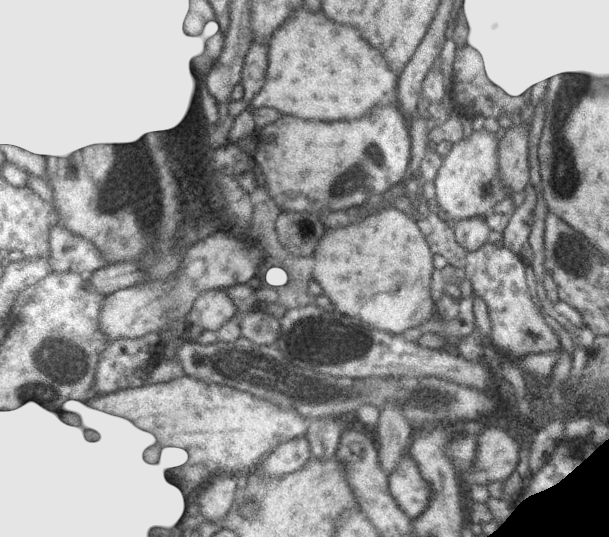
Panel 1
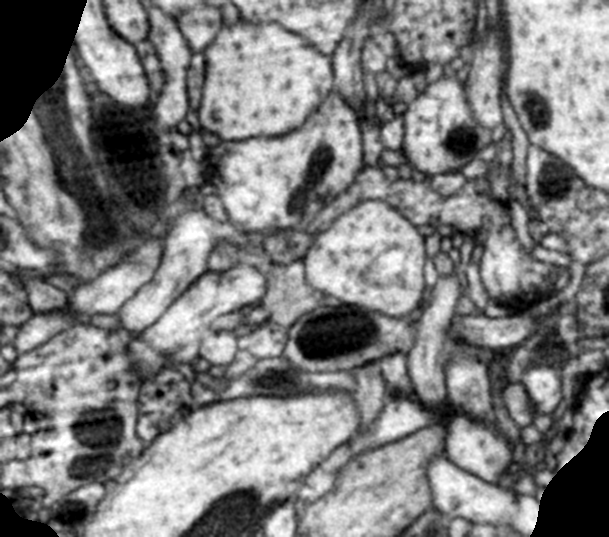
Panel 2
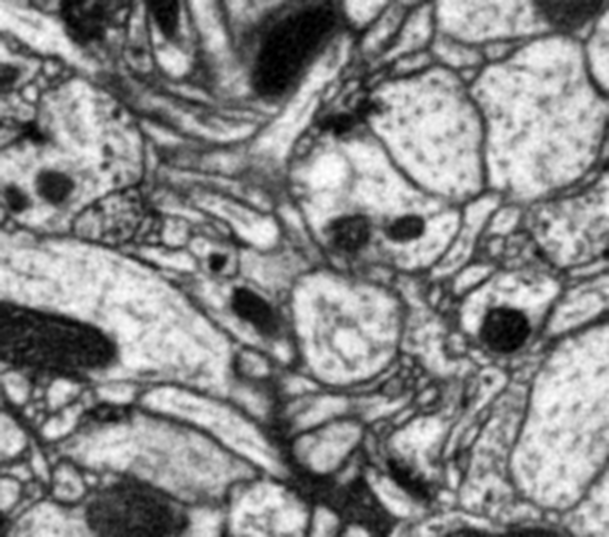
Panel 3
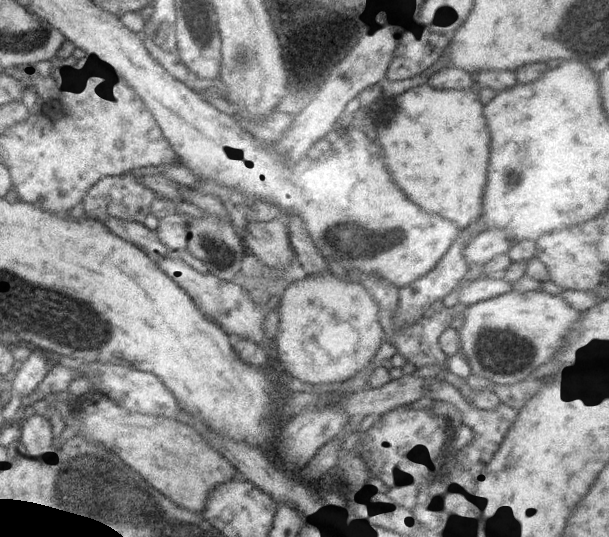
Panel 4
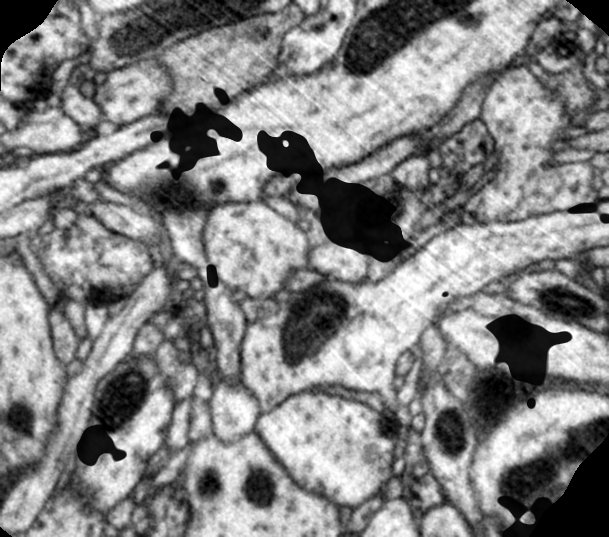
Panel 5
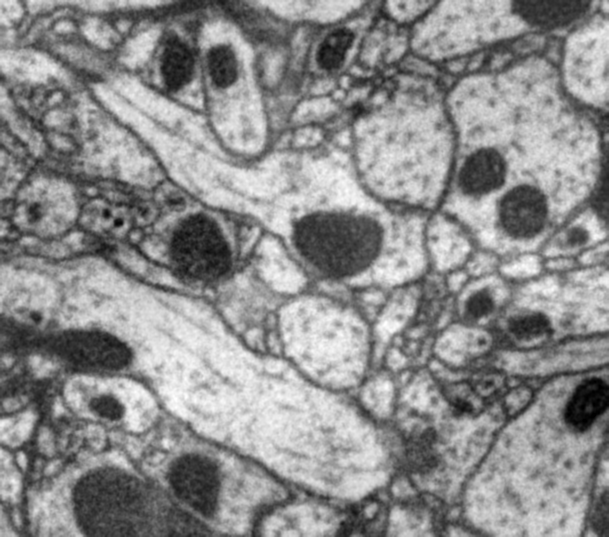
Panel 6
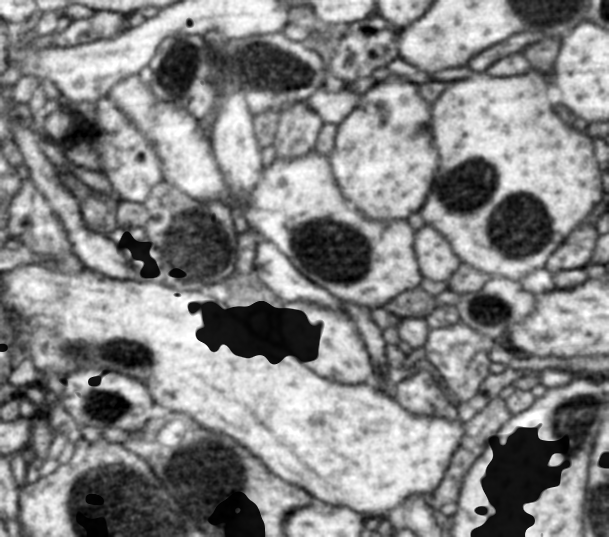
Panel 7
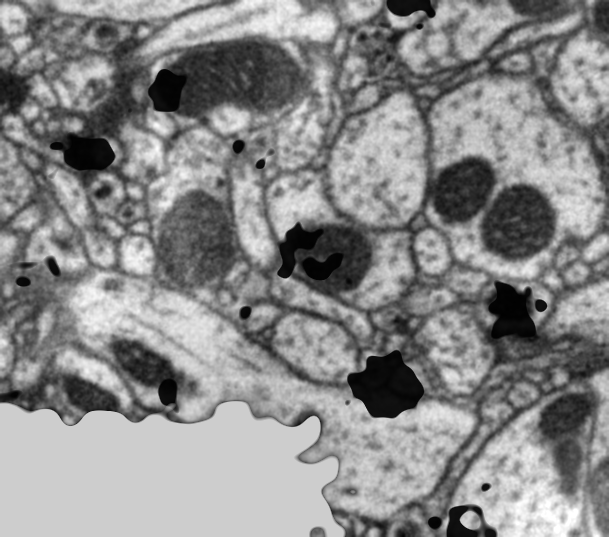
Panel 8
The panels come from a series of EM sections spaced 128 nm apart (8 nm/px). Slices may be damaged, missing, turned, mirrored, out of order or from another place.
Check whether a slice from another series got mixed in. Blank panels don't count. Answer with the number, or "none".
none

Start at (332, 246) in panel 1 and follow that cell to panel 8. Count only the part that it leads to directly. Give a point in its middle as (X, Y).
(317, 349)

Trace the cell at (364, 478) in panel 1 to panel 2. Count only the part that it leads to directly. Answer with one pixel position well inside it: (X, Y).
(459, 493)

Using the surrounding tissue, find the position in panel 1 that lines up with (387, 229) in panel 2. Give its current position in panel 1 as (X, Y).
(404, 251)

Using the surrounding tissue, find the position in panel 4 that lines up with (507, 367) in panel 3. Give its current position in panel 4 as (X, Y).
(494, 391)

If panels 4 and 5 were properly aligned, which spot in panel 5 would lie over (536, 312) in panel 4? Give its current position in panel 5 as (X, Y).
(142, 442)

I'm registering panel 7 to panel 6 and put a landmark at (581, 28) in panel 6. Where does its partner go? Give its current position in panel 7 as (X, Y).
(583, 33)

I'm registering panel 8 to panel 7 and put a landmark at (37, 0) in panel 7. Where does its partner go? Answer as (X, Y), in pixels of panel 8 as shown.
(29, 8)

